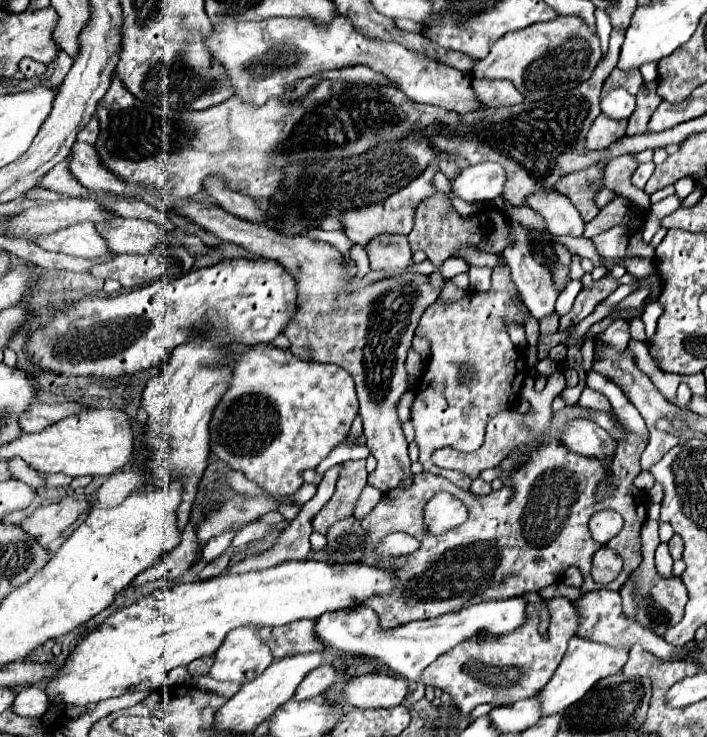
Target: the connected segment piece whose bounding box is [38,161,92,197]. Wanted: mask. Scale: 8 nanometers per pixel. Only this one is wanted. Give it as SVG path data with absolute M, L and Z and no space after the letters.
M66 161L58 163L56 167L52 167L40 181L38 181L40 189L48 189L66 197L88 197L92 191L88 187L82 187L74 175L70 175L70 171L66 171Z

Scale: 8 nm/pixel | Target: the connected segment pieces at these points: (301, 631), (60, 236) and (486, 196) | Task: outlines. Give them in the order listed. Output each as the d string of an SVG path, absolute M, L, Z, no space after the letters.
M300 619L282 627L262 627L262 641L272 649L274 659L282 659L294 652L312 652L324 649L320 641L316 641L312 633L314 621Z
M78 223L74 227L66 227L52 235L40 237L36 243L46 251L66 253L84 259L100 259L100 257L114 255L92 223Z
M478 163L464 167L452 181L452 193L464 201L480 203L502 195L506 171L500 163Z

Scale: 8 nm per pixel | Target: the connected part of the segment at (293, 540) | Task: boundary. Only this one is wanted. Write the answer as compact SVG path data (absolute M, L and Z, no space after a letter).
M334 465L334 467L330 467L326 473L324 473L324 477L322 477L322 481L320 481L320 485L318 485L318 491L316 491L316 495L308 501L308 503L304 503L302 505L302 509L300 509L300 513L298 513L298 517L294 519L294 521L290 521L288 523L288 527L280 533L280 537L276 539L276 543L274 543L274 547L270 547L268 551L264 551L264 553L260 553L260 555L254 555L254 557L246 557L244 561L240 561L240 563L236 563L232 569L230 569L230 573L246 573L246 571L260 571L260 569L268 569L268 567L274 567L274 565L278 565L278 563L282 563L282 561L288 561L288 559L306 559L308 557L308 553L310 553L310 535L312 535L312 525L310 525L310 521L314 519L314 515L330 501L330 497L334 495L336 481L338 481L338 475L340 475L340 471L342 471L342 465Z

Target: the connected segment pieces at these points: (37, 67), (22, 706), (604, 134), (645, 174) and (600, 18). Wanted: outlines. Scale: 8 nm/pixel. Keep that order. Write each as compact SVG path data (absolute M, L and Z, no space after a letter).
M22 59L20 71L24 73L26 79L30 79L30 77L38 77L40 73L44 73L46 65L44 63L34 63L34 59Z
M28 686L22 689L16 696L13 703L14 712L23 717L43 716L49 707L49 700L46 693L36 686Z
M600 113L596 117L596 121L592 123L590 131L588 131L586 147L588 149L606 149L608 145L612 145L614 141L618 141L620 137L624 137L626 125L628 125L626 119L614 121L614 119L606 117L604 113Z
M653 161L640 164L631 176L631 183L640 189L644 189L654 169L655 164Z
M599 9L595 11L595 17L601 50L604 51L604 55L606 55L606 49L608 49L609 38L612 32L610 19L605 11Z

